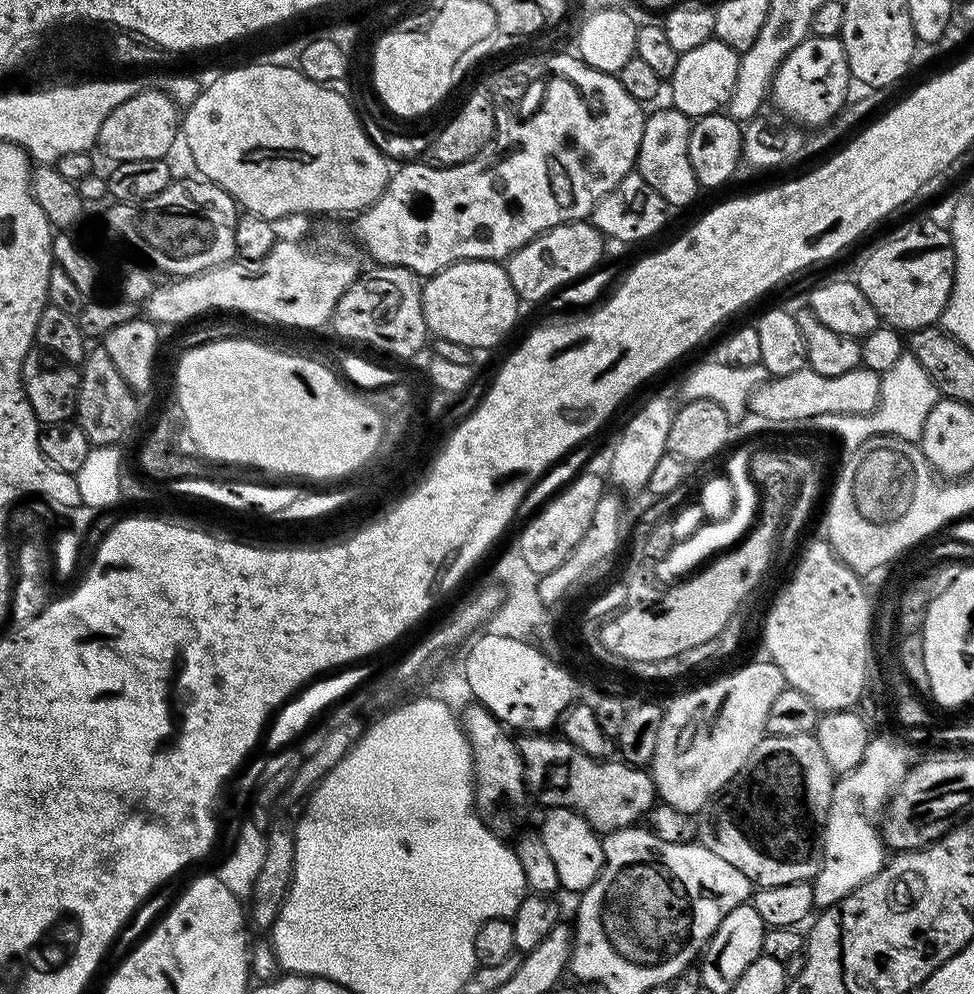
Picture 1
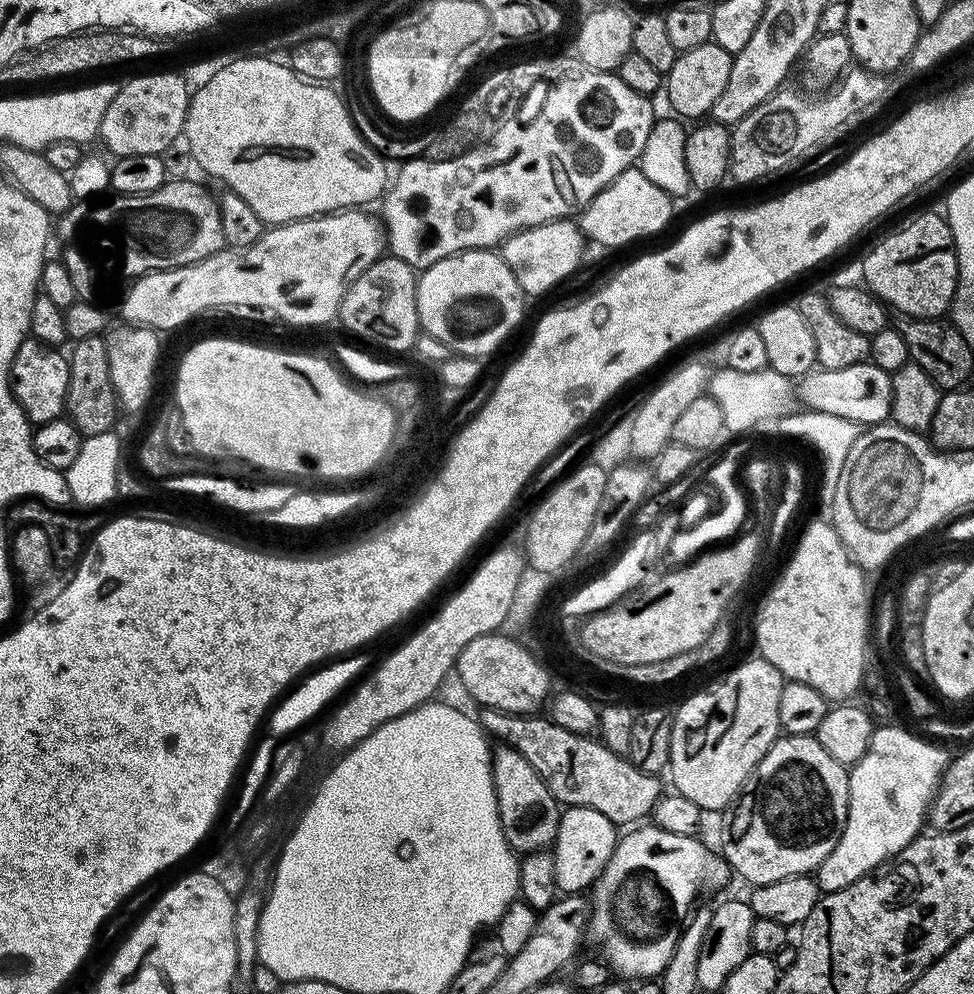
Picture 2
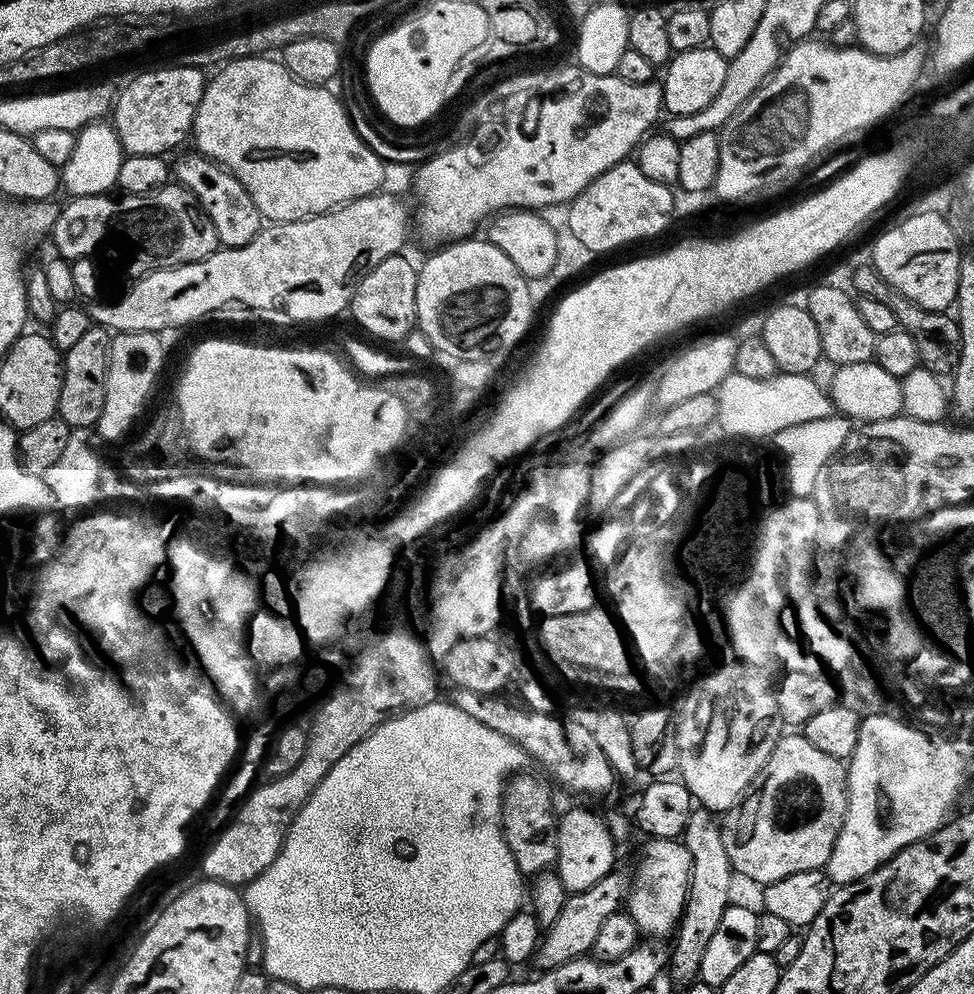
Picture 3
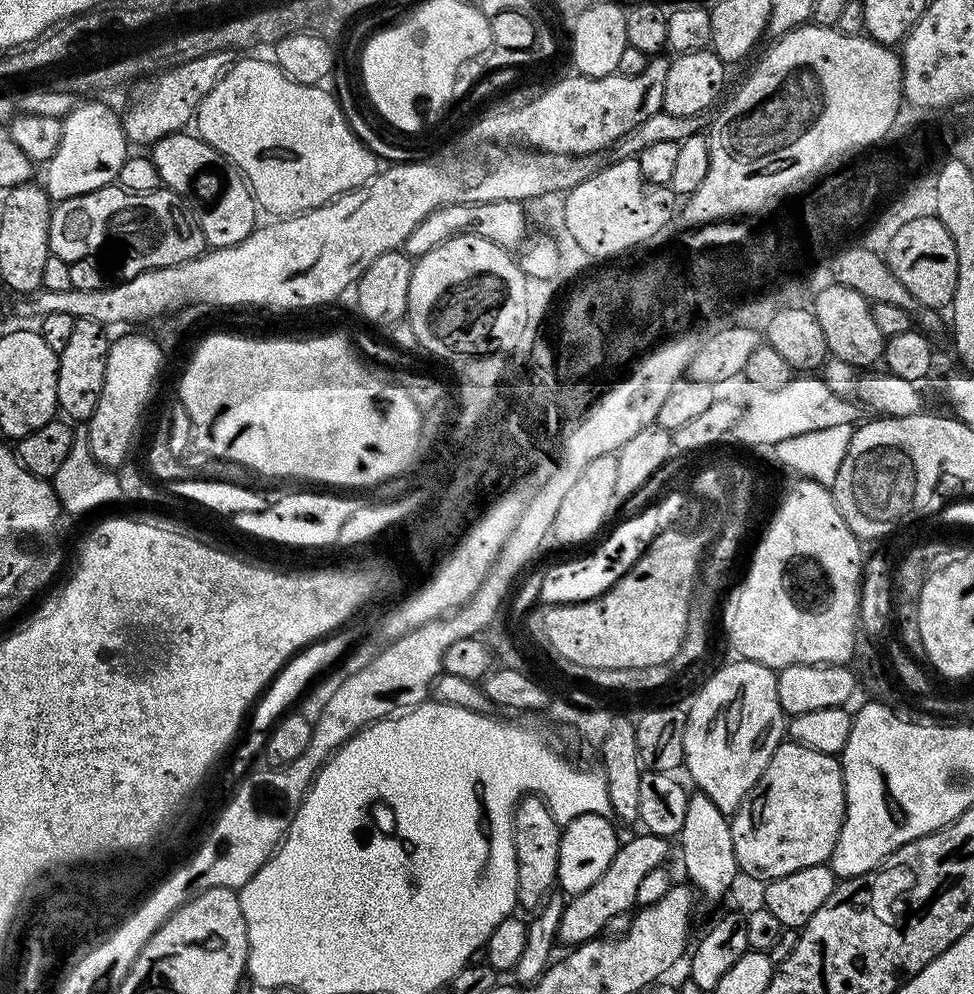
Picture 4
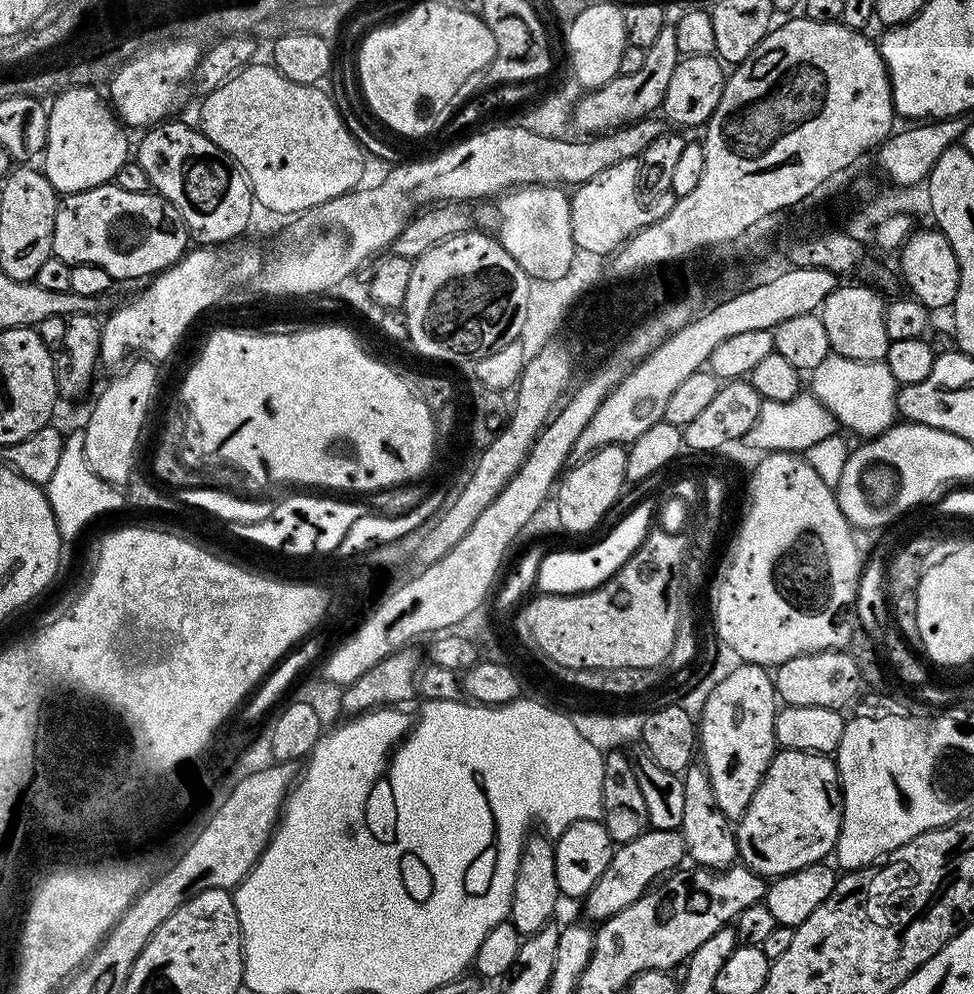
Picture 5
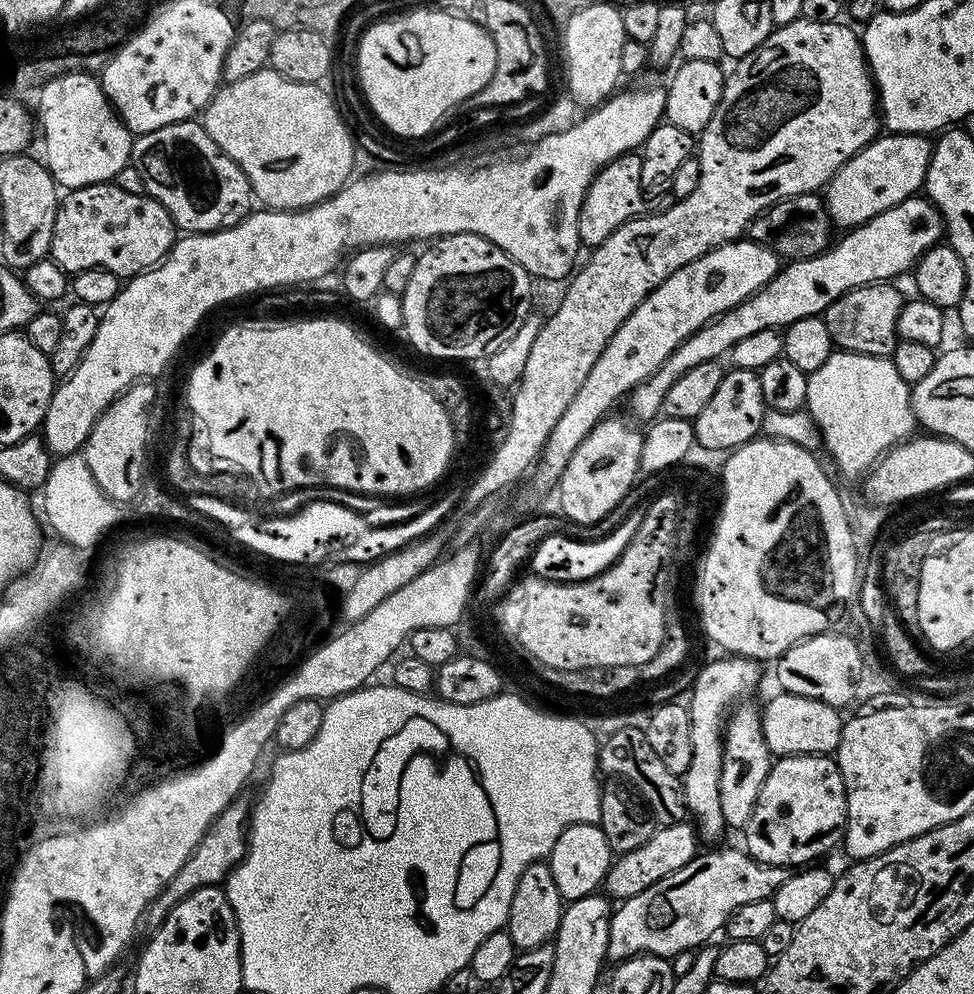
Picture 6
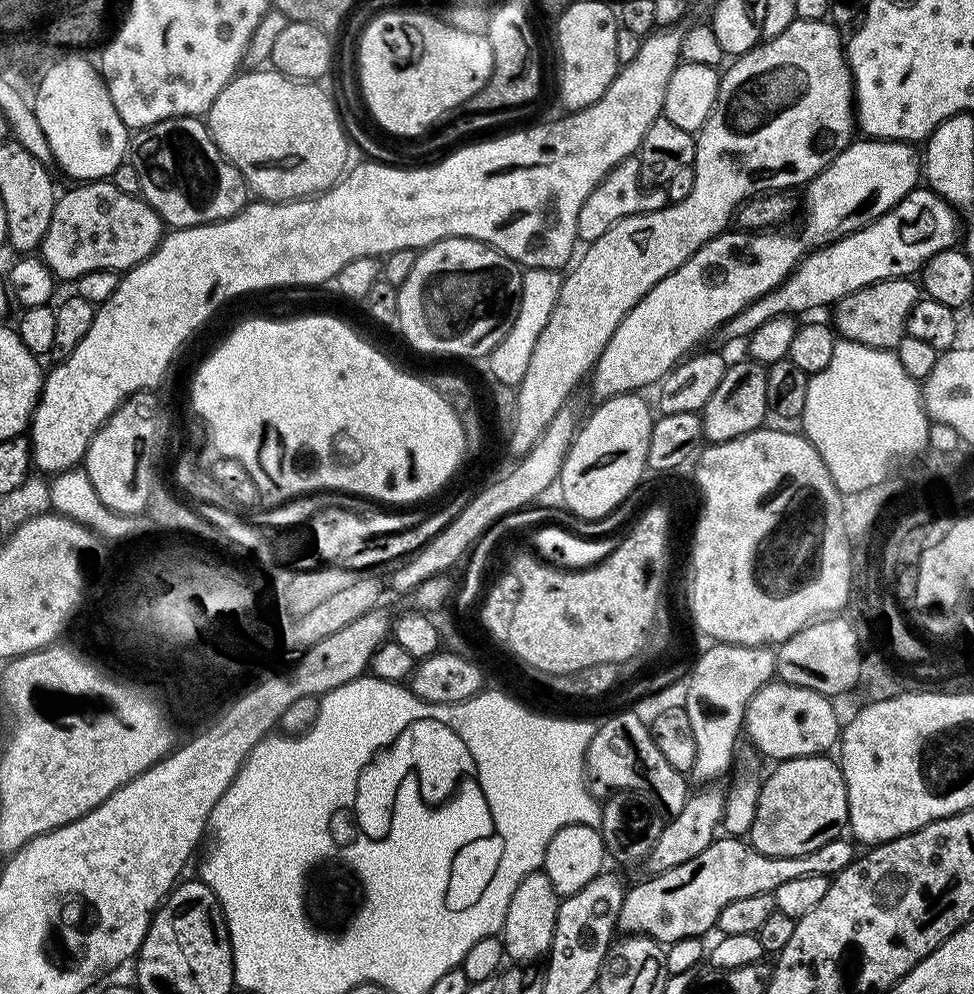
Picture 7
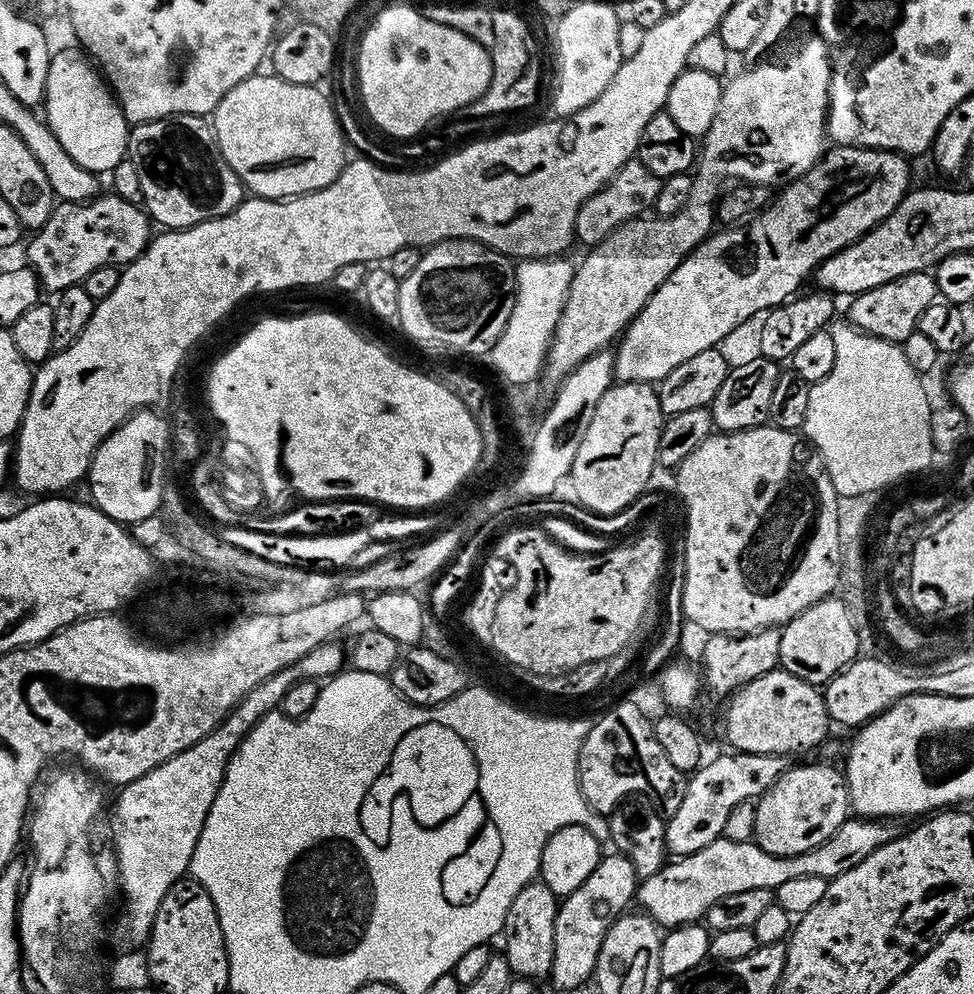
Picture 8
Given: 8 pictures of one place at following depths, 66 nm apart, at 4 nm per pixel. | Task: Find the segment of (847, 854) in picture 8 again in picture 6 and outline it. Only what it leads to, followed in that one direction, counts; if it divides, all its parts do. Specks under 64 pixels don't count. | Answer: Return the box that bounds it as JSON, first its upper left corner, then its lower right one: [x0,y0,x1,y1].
[608,848,789,962]

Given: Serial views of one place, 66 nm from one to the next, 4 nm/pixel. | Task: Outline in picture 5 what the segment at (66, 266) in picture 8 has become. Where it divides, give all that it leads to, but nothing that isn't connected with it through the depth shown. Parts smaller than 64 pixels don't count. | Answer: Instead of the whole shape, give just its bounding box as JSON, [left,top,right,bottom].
[53,182,190,282]

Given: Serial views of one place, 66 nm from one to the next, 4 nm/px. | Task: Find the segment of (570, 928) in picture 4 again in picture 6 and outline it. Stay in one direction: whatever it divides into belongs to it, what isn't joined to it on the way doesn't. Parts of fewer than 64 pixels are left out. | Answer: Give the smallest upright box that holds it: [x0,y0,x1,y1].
[603,823,698,902]

